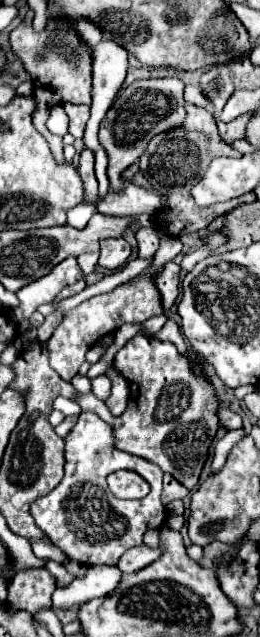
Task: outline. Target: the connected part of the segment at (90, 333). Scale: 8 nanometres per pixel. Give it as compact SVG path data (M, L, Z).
M161 239L159 249L155 253L155 261L153 267L143 271L139 277L135 277L129 285L119 285L117 289L113 289L111 293L105 295L97 295L91 297L87 301L83 301L81 305L77 305L75 309L67 311L63 315L63 321L59 323L59 327L53 331L51 339L47 341L47 349L49 349L49 362L53 369L66 381L70 381L79 371L79 367L85 361L85 353L89 351L89 347L93 347L101 337L105 337L107 333L117 331L121 325L125 323L145 323L147 319L161 315L163 307L161 307L161 297L159 291L153 285L153 275L167 263L173 261L173 257L181 251L181 241L179 239Z

